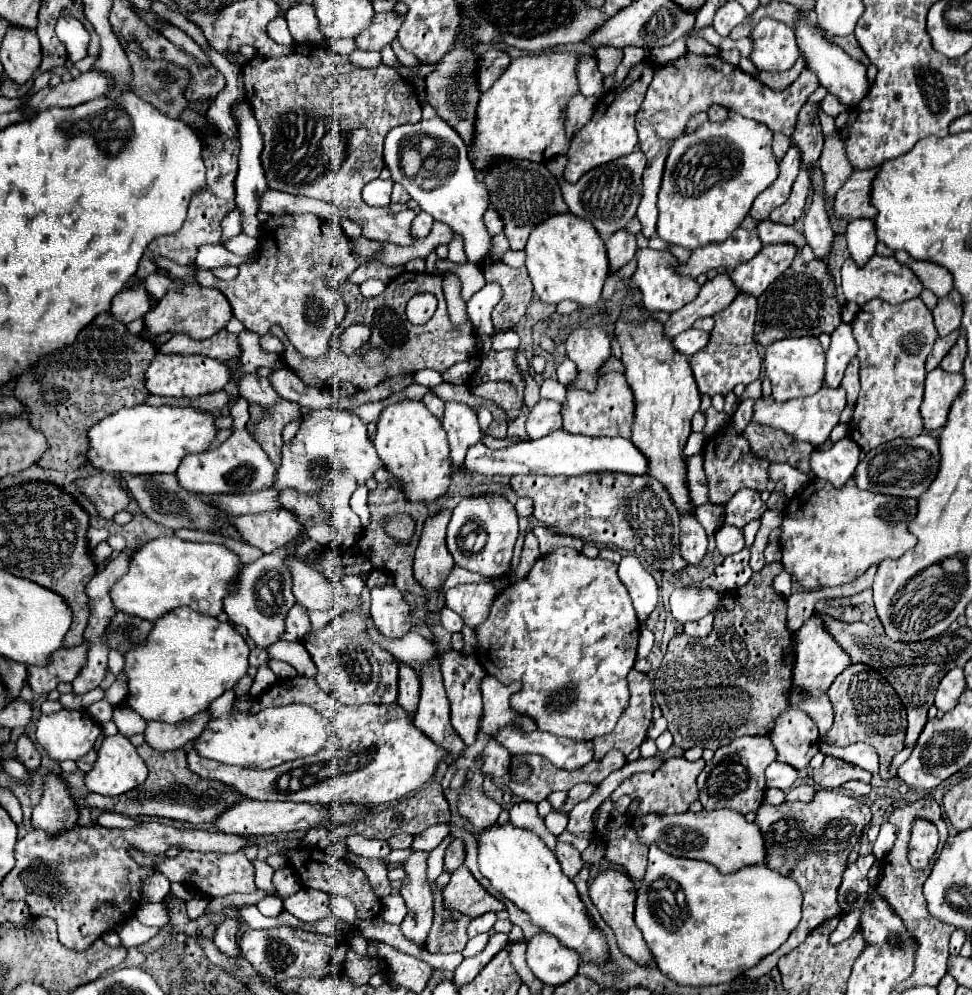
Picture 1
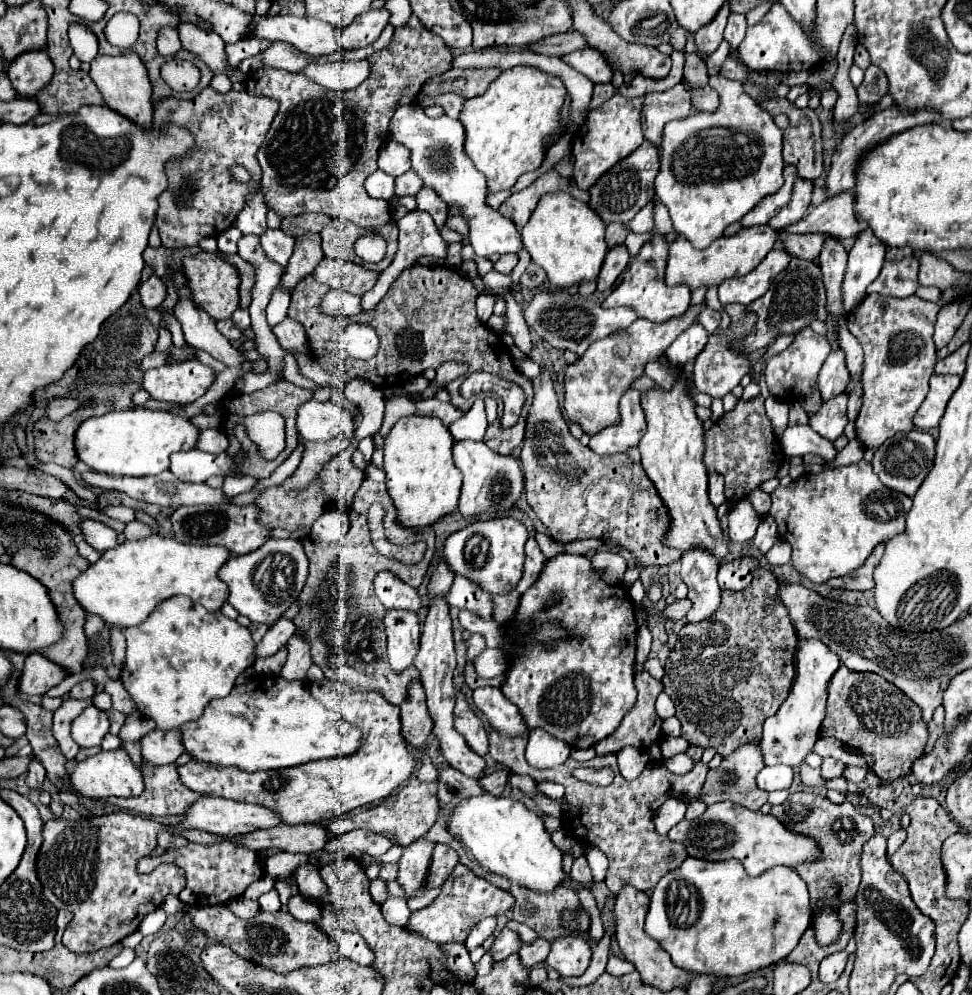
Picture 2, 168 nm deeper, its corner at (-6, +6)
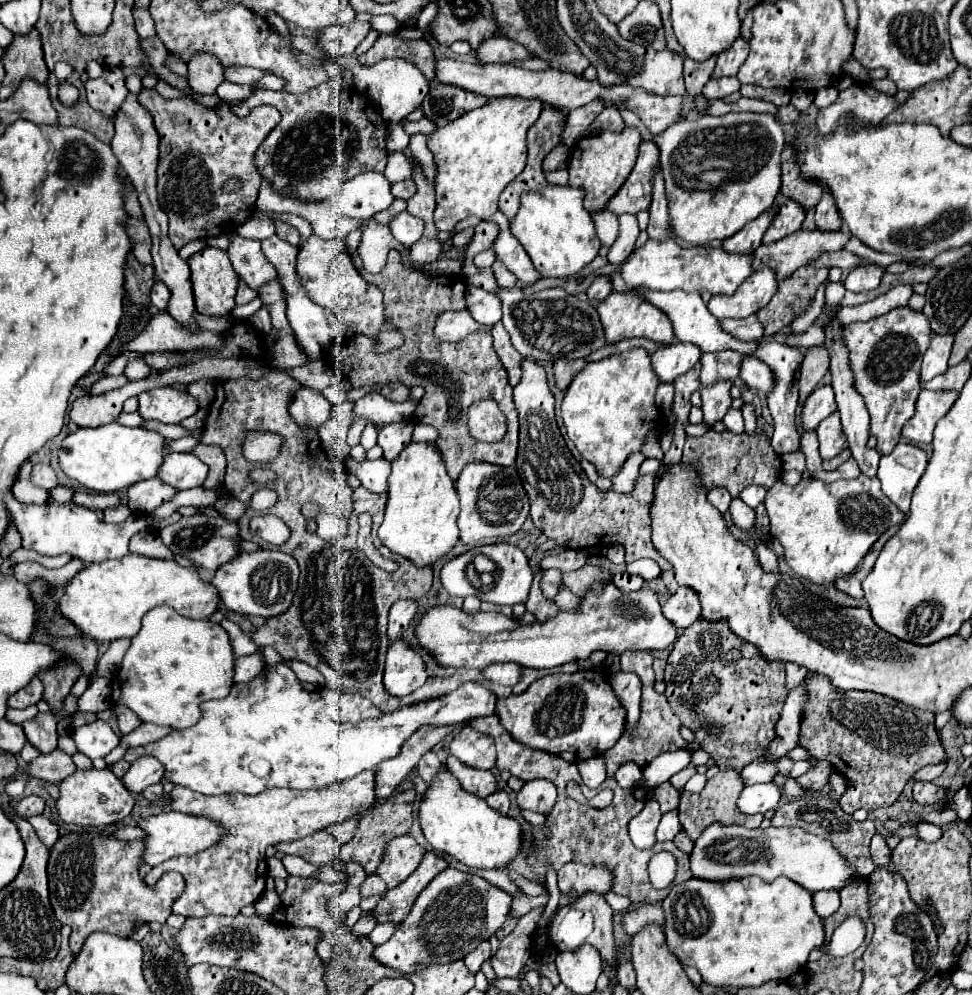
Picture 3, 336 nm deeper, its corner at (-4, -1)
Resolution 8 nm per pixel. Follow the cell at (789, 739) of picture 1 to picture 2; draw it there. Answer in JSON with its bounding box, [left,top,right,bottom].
[760,638,840,768]

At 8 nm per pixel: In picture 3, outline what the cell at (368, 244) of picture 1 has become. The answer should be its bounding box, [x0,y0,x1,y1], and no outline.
[324,229,518,481]

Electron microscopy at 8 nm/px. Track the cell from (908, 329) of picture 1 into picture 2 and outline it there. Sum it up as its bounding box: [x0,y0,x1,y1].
[848,294,938,448]

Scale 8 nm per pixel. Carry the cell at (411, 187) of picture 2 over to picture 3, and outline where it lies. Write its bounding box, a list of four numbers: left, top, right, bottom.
[392,179,416,199]

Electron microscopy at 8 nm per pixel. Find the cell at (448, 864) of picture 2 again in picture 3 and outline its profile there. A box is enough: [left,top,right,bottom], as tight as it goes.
[372,851,448,925]

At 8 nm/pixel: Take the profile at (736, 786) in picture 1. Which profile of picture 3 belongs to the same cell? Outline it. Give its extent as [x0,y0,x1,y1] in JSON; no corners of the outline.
[678,771,764,841]

